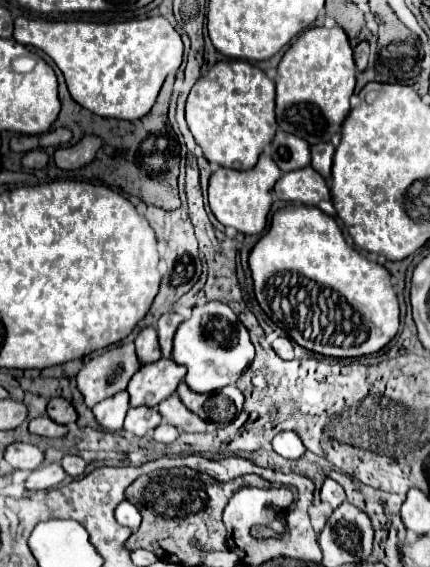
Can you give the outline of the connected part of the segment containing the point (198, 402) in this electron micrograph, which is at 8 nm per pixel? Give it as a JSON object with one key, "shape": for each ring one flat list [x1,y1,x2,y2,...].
{"shape":[[181,382,181,384,179,384,177,394,179,394,179,398,183,400,183,404,185,404,191,412,195,412,199,418,207,420,207,414,205,414,203,404,205,404,205,400,209,398,209,394,197,394,197,392,189,390,189,386,187,386,185,382]]}

